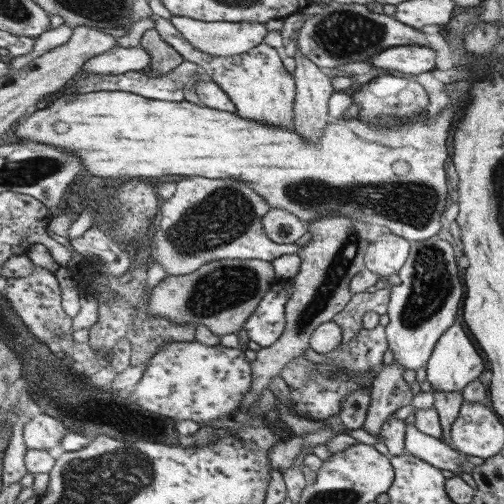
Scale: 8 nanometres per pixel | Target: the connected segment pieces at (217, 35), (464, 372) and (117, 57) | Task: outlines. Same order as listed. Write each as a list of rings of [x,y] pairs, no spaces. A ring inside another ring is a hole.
[[[173,15],[169,20],[195,49],[213,56],[247,53],[261,44],[265,36],[265,23],[262,22],[201,22]]]
[[[453,323],[445,333],[439,336],[435,341],[431,355],[427,359],[427,382],[431,383],[431,392],[433,391],[459,391],[465,384],[477,379],[479,372],[483,370],[483,360],[469,340],[469,336],[463,332],[461,324]]]
[[[119,47],[99,54],[97,57],[91,58],[81,66],[81,70],[89,74],[121,74],[129,71],[145,71],[149,64],[148,51],[144,47]]]

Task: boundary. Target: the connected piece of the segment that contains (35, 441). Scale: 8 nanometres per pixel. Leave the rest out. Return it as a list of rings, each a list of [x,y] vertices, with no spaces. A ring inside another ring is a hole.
[[[42,412],[32,415],[23,424],[22,439],[29,450],[48,450],[59,445],[61,437],[65,435],[65,428],[59,420]]]

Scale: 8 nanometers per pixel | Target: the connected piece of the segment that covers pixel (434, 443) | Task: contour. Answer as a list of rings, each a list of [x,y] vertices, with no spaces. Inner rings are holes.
[[[405,423],[404,448],[408,455],[423,459],[437,469],[449,470],[457,475],[467,472],[474,467],[462,453],[436,439],[417,430],[411,423]]]

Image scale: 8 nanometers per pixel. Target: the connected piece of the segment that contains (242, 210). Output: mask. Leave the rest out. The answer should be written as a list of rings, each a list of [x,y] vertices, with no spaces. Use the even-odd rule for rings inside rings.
[[[186,177],[174,184],[173,195],[161,204],[161,218],[155,224],[151,258],[160,264],[165,274],[179,276],[197,270],[199,266],[215,260],[263,260],[272,262],[282,254],[297,253],[300,248],[295,244],[276,244],[264,234],[261,217],[270,210],[267,203],[254,194],[244,182],[228,179],[209,179],[204,177]]]

